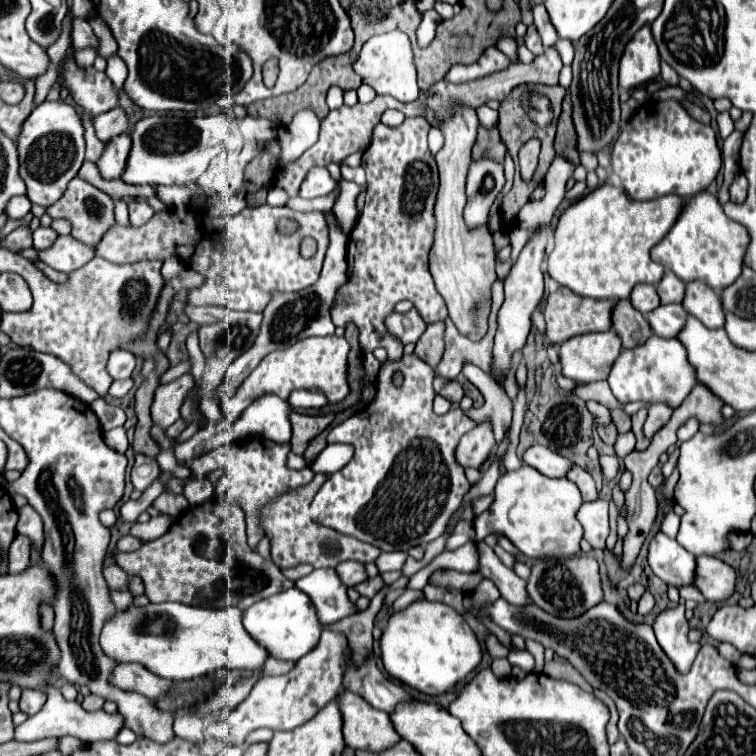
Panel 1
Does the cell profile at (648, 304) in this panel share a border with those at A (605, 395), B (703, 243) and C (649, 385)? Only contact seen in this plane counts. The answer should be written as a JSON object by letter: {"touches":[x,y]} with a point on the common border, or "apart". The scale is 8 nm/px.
{"A":"apart","B":"apart","C":"apart"}

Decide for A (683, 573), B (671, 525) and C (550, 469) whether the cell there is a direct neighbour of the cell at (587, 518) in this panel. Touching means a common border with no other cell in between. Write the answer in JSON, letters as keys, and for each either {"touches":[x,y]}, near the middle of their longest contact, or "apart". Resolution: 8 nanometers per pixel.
{"A":"apart","B":"apart","C":"apart"}

